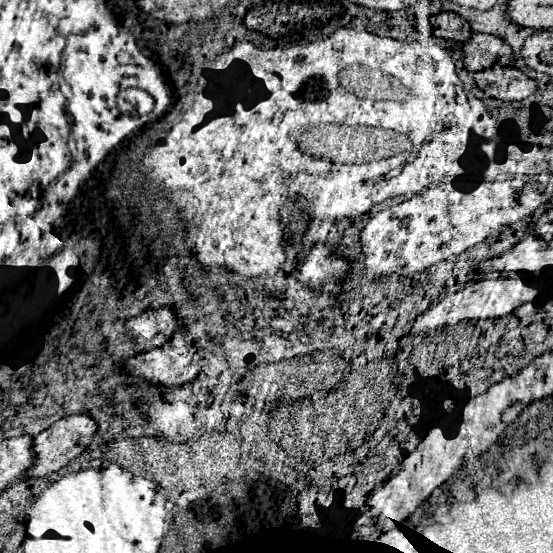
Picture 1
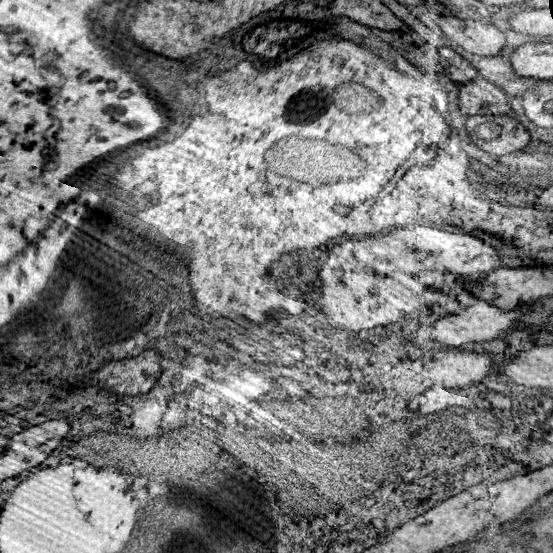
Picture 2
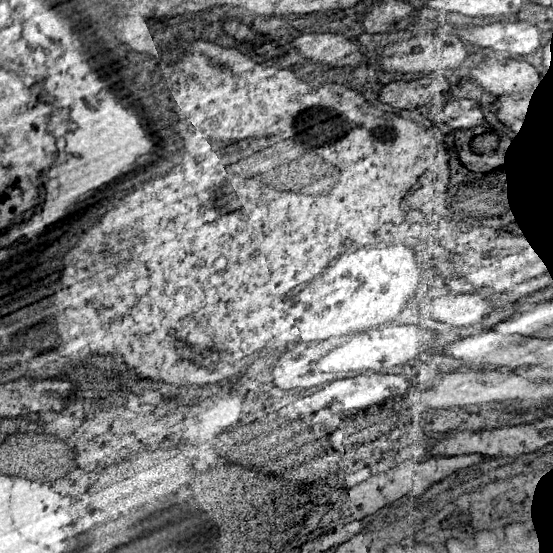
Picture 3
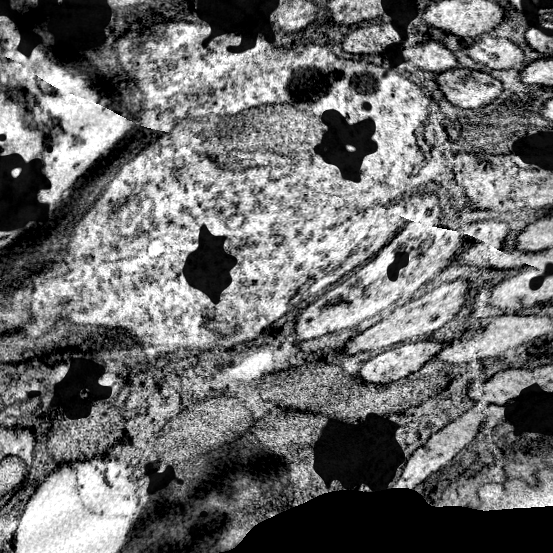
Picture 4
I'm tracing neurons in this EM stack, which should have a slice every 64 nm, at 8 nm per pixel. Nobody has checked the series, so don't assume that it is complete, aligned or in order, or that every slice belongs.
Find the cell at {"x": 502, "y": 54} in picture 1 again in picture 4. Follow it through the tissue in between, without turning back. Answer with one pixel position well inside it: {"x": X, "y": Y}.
{"x": 436, "y": 56}

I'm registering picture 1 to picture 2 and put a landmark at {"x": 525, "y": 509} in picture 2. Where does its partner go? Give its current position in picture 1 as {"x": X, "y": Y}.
{"x": 499, "y": 428}

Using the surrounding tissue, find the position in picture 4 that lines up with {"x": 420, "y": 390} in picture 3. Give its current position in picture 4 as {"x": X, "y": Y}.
{"x": 475, "y": 341}

